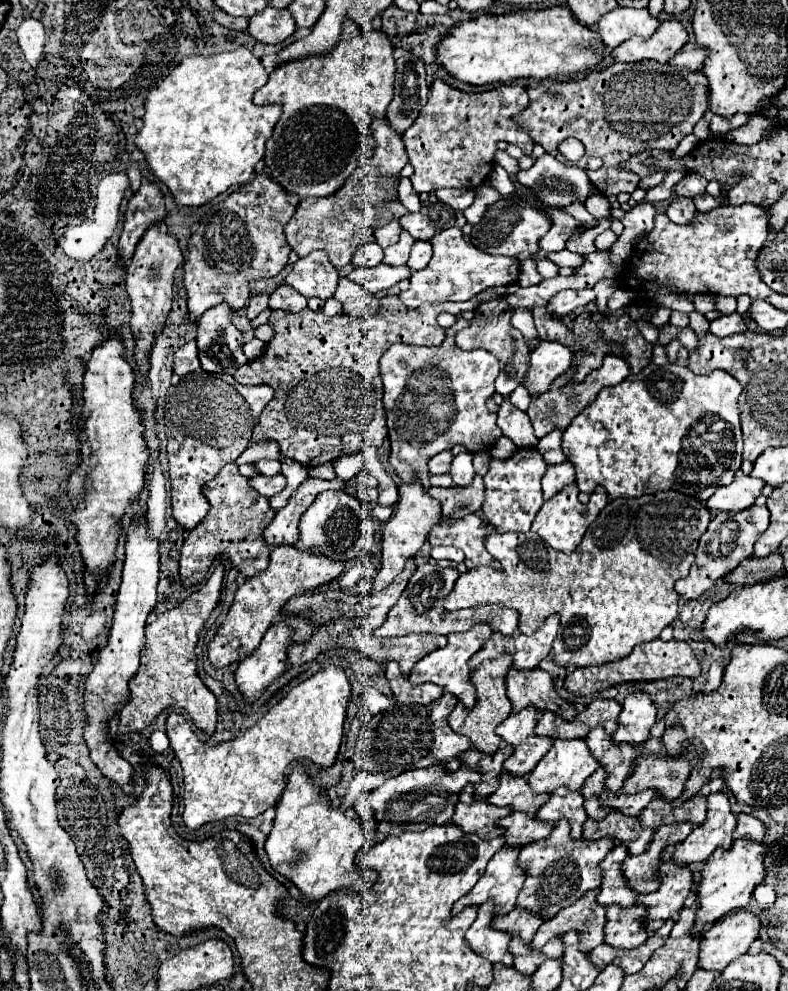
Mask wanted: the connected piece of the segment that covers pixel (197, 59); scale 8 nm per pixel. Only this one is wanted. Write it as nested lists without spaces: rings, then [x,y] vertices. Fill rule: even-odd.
[[[236,48],[234,52],[216,56],[190,56],[182,60],[164,82],[154,88],[146,98],[146,114],[142,128],[134,142],[144,152],[148,170],[168,186],[178,206],[198,208],[226,192],[230,186],[252,180],[254,166],[264,156],[264,144],[272,136],[272,128],[280,118],[278,106],[256,106],[252,96],[268,80],[268,72],[260,60],[248,48]]]

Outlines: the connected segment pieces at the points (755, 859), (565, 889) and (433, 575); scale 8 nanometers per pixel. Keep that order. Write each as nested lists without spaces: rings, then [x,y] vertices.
[[[734,840],[728,850],[718,848],[708,860],[706,866],[700,874],[700,886],[698,886],[698,912],[696,912],[696,924],[692,930],[692,936],[700,936],[704,932],[706,924],[714,924],[724,914],[732,910],[742,910],[748,906],[754,888],[764,880],[766,870],[764,870],[764,854],[766,846],[764,844],[754,844],[752,840]]]
[[[560,820],[558,824],[554,824],[546,840],[540,840],[538,844],[528,844],[518,854],[516,864],[526,872],[526,880],[516,898],[516,908],[528,910],[542,920],[554,918],[562,908],[574,904],[574,900],[582,898],[588,890],[598,888],[602,880],[598,864],[614,848],[614,840],[598,840],[594,844],[586,840],[570,840],[568,828],[570,824],[566,824],[566,820]]]
[[[420,564],[412,578],[408,580],[406,590],[402,592],[398,604],[390,610],[386,622],[374,630],[374,636],[380,638],[394,638],[394,636],[408,636],[414,632],[428,632],[428,634],[450,634],[450,632],[468,632],[474,624],[490,624],[492,632],[500,632],[502,636],[512,636],[518,630],[518,618],[510,608],[502,608],[498,604],[486,604],[478,608],[468,608],[468,610],[458,610],[458,612],[444,612],[442,602],[454,588],[454,582],[460,574],[456,568],[442,568],[438,564]]]

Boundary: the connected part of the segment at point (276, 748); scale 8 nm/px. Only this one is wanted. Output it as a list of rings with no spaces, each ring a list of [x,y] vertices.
[[[326,666],[316,676],[298,684],[282,698],[262,720],[242,732],[236,740],[208,746],[180,714],[170,714],[166,734],[184,772],[184,822],[198,830],[208,822],[232,816],[256,818],[278,804],[286,786],[286,770],[292,762],[312,762],[318,768],[330,768],[342,742],[350,682],[342,668]]]

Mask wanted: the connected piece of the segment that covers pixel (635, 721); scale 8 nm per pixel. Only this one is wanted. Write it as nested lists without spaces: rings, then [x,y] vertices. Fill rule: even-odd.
[[[644,692],[628,694],[622,702],[622,712],[618,716],[618,730],[614,732],[614,744],[640,746],[648,740],[650,728],[656,722],[656,706]]]

